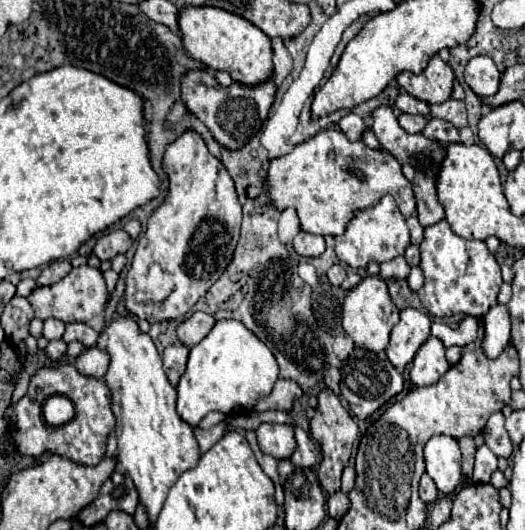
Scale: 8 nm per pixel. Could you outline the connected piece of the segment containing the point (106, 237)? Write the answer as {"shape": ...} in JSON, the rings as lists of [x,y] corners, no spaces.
{"shape":[[[117,228],[117,230],[111,230],[109,234],[103,234],[97,240],[93,252],[97,254],[99,260],[111,260],[117,254],[125,254],[131,244],[133,244],[131,236],[123,228]]]}

